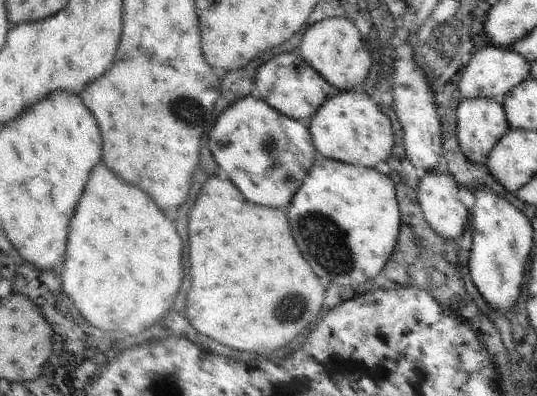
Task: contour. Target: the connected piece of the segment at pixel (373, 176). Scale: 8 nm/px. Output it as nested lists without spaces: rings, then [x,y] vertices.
[[[316,152],[307,177],[288,205],[287,217],[297,247],[313,273],[341,287],[375,277],[389,261],[401,229],[393,180],[375,167],[341,163]]]

